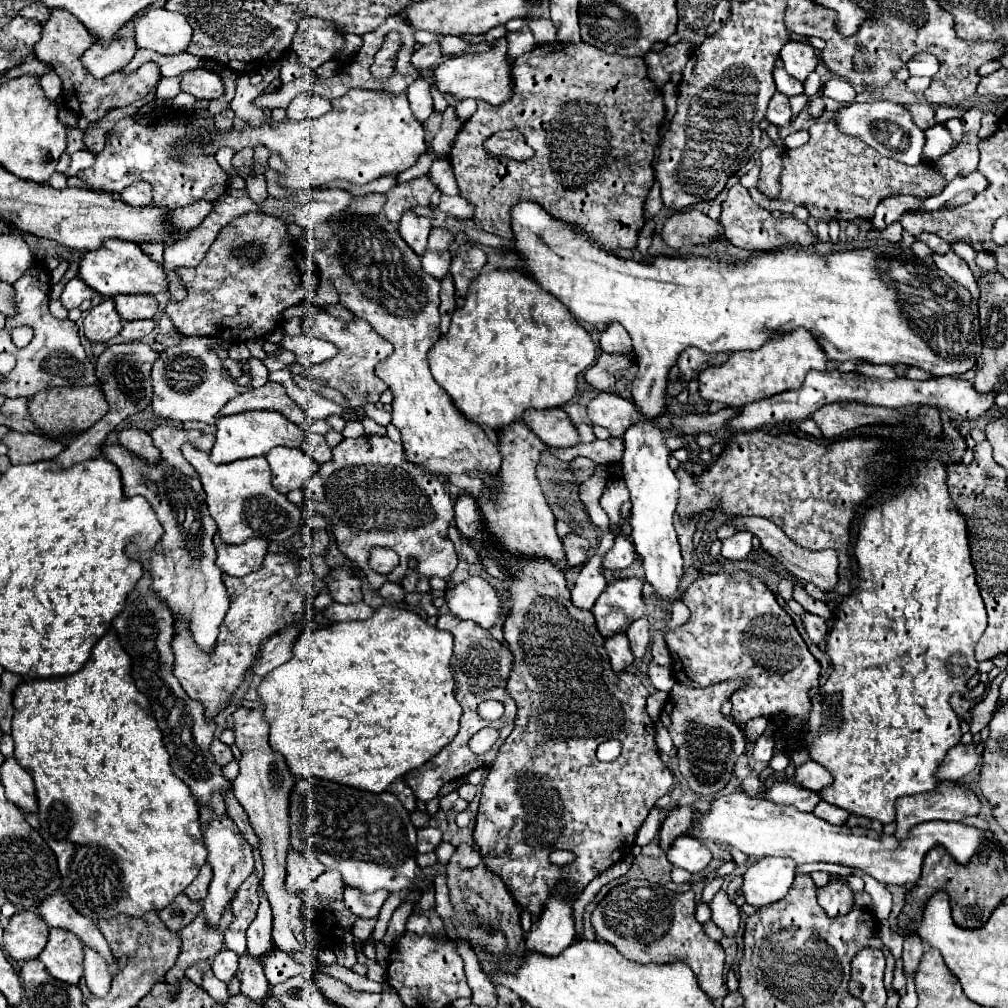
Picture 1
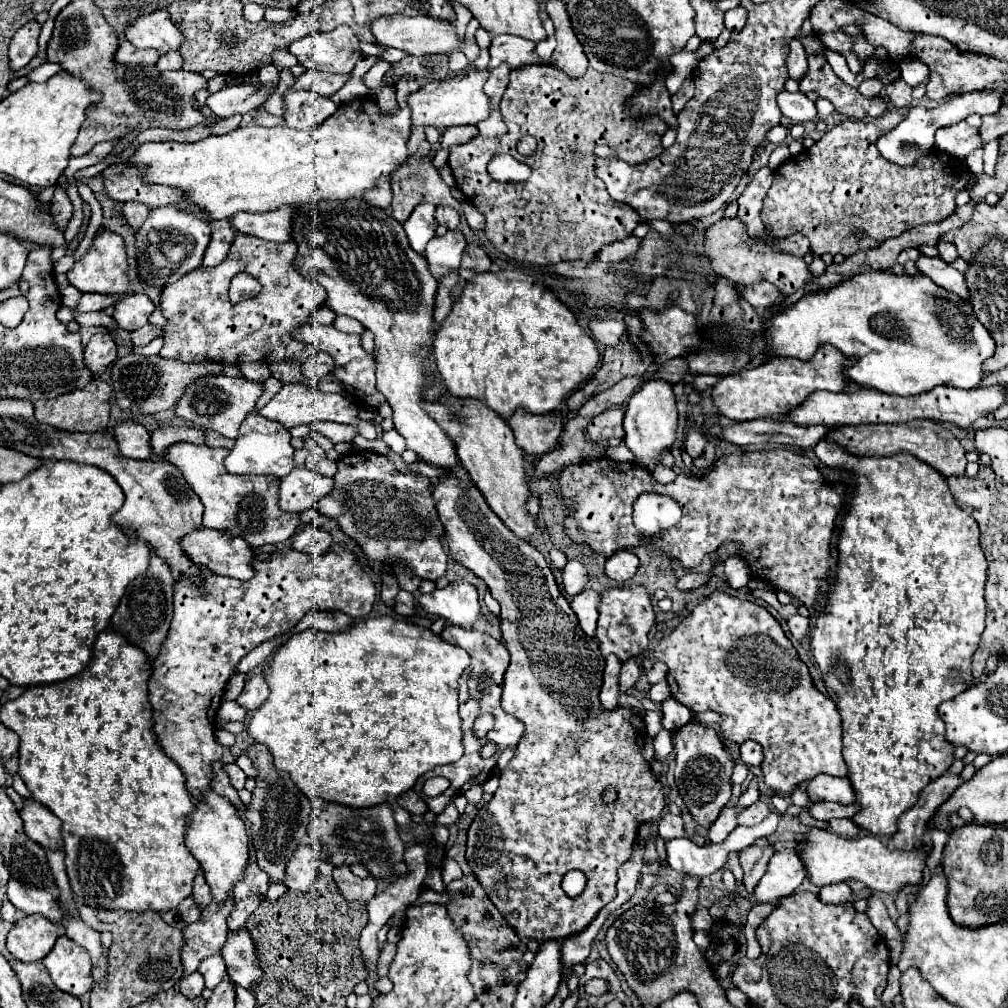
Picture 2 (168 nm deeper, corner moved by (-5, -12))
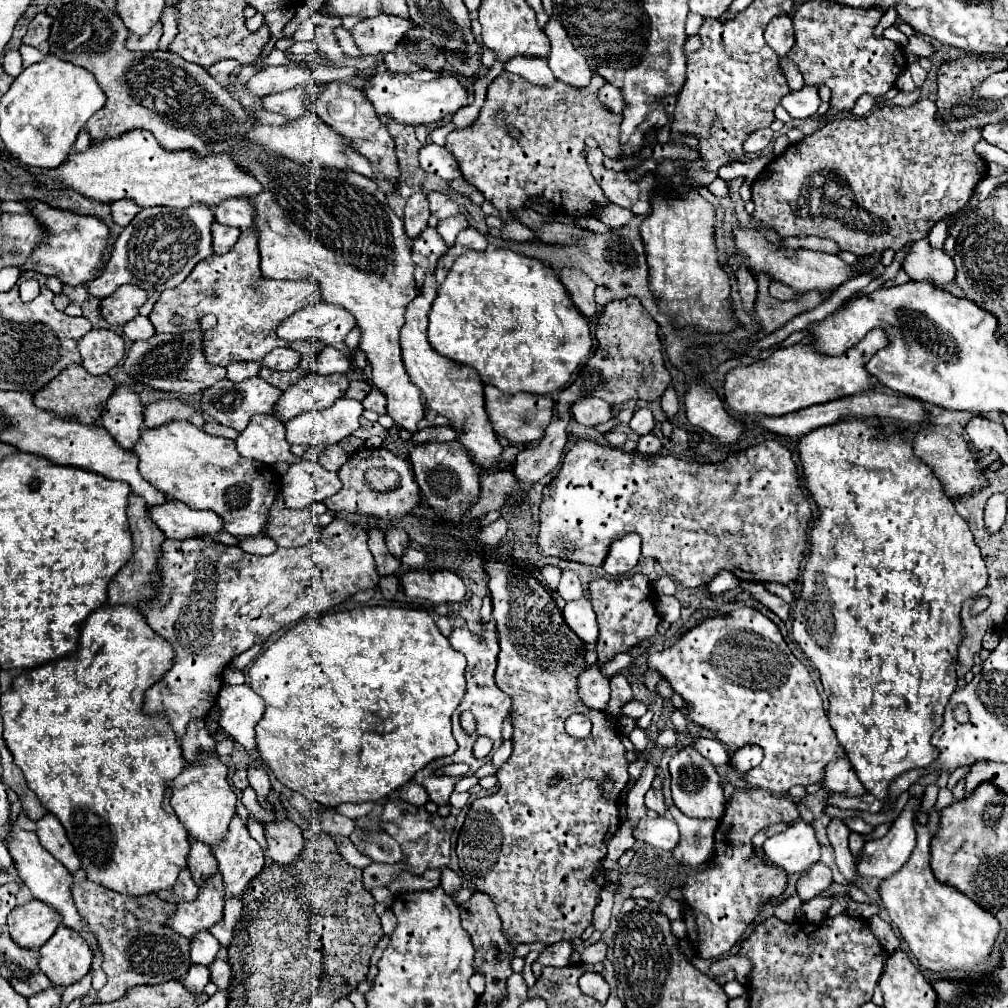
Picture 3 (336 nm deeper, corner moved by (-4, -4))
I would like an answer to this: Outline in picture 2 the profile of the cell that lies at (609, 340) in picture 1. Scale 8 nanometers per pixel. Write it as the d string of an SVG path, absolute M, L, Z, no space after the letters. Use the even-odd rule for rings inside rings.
M593 316L589 318L589 330L593 332L593 338L605 346L615 346L619 344L623 332L625 332L625 322L621 318L599 318Z

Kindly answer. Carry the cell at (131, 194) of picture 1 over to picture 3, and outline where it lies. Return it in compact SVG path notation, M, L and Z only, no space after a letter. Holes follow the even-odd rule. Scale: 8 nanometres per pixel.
M116 200L116 202L112 202L112 218L120 226L128 226L140 210L142 208L138 208L138 204L134 200Z

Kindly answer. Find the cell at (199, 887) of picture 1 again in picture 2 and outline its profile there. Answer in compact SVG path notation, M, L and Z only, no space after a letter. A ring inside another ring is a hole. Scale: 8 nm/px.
M199 870L199 874L195 876L195 884L193 884L193 898L195 898L195 904L197 904L201 910L207 908L209 902L213 900L211 890L209 890L209 886L207 886L207 882L205 882L201 870Z

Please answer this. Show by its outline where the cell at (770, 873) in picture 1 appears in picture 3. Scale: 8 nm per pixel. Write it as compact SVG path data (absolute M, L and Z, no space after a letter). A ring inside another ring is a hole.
M806 822L788 826L788 830L774 834L764 842L764 856L770 864L780 866L788 876L804 874L820 860L820 844L814 828Z

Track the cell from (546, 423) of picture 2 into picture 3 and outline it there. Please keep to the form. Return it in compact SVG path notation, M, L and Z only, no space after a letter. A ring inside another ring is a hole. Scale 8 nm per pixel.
M486 386L484 394L486 394L486 410L490 410L490 422L494 426L494 432L498 436L508 438L512 444L538 442L544 436L544 430L554 416L554 402L550 396L526 394L526 392L506 394L496 386Z

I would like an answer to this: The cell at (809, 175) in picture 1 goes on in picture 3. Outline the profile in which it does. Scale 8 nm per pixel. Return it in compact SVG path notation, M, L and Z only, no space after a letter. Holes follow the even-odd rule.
M928 98L914 102L908 108L902 106L882 106L872 110L868 116L862 118L840 118L840 120L832 120L826 126L818 128L812 136L806 136L800 142L794 142L788 146L788 150L780 156L776 156L756 178L756 182L752 184L752 200L756 204L756 210L752 212L752 216L768 226L774 228L778 232L780 238L788 238L788 236L820 236L820 238L830 238L834 240L840 250L848 250L856 256L870 256L872 252L882 252L886 248L894 248L900 250L906 240L920 240L926 238L928 230L942 218L952 216L954 212L962 210L964 204L968 202L968 198L972 196L974 186L986 176L986 162L974 152L974 144L980 140L980 134L976 130L968 130L966 138L946 138L946 134L942 134L942 130L938 130L938 126L934 126L934 114L936 114L936 104Z

